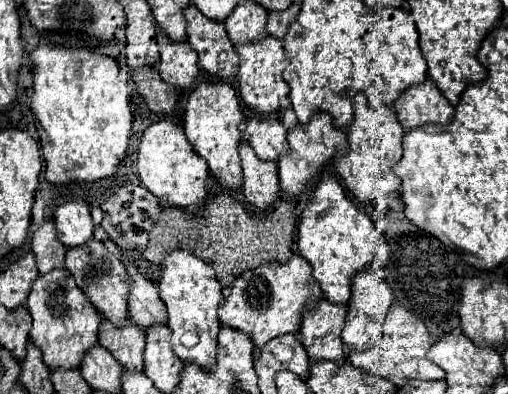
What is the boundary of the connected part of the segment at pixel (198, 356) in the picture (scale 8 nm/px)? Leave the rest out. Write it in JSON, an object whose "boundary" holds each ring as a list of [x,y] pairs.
{"boundary":[[[175,248],[175,252],[167,252],[163,258],[157,286],[169,314],[167,324],[173,332],[171,336],[173,352],[183,362],[195,362],[205,370],[211,370],[215,366],[215,346],[217,346],[217,332],[219,332],[217,308],[223,302],[221,284],[215,276],[213,266],[209,262],[203,262],[191,250]]]}

